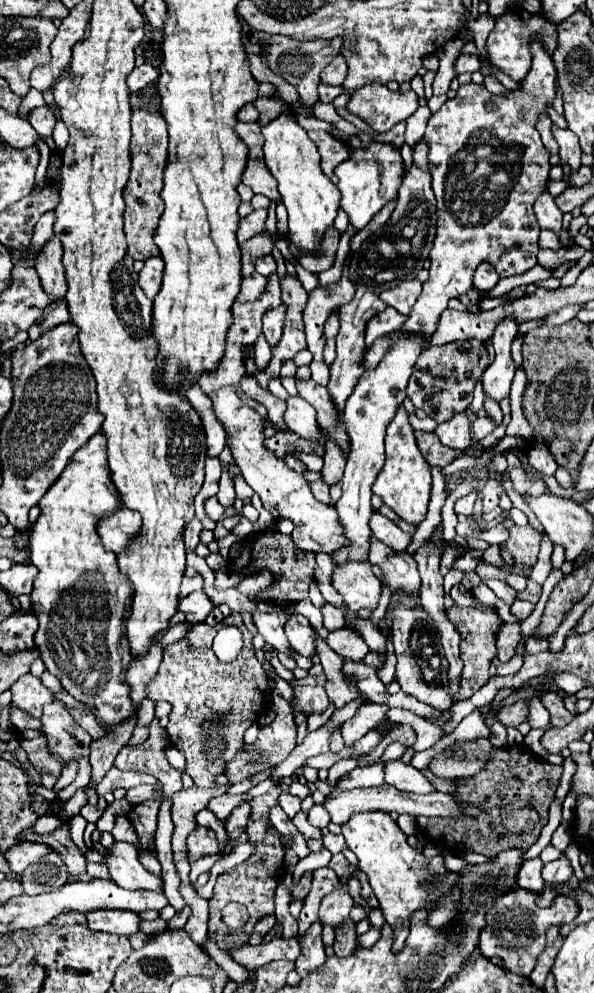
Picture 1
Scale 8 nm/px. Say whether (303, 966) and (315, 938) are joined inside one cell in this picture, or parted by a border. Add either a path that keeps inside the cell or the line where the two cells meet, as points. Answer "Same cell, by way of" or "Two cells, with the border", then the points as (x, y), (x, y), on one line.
Same cell, by way of (314, 959)

